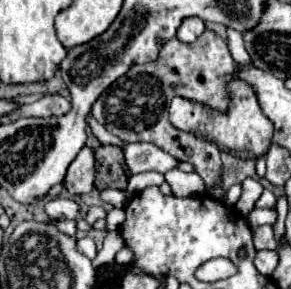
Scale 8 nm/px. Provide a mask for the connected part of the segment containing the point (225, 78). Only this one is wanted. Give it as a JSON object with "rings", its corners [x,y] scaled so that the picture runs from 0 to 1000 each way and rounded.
{"rings":[[[701,107],[667,149],[625,149],[598,128],[564,149],[536,211],[447,232],[412,273],[399,273],[337,336],[316,370],[316,398],[378,460],[433,495],[529,495],[612,557],[660,564],[667,592],[708,633],[708,668],[722,668],[729,647],[763,633],[770,571],[756,557],[756,516],[708,481],[660,474],[653,460],[591,439],[577,419],[577,356],[591,336],[632,336],[701,370],[749,370],[749,384],[770,391],[790,363],[777,294],[804,273],[804,246],[811,211],[790,197],[784,156],[735,107]]]}

